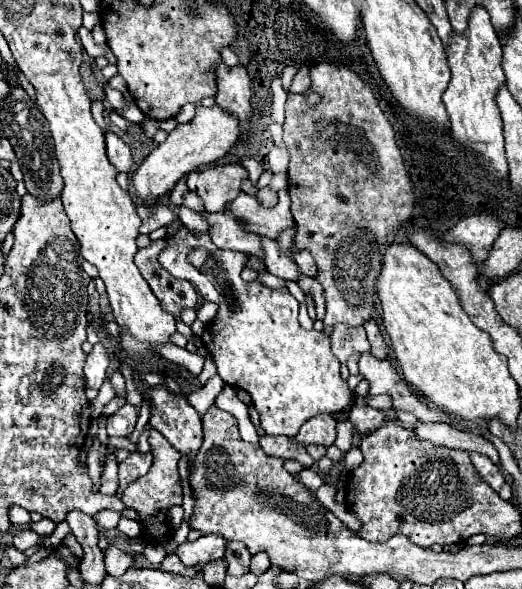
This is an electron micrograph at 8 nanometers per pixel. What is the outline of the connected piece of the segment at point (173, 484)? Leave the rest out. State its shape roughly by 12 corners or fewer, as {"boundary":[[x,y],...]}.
{"boundary":[[148,427],[154,463],[126,487],[144,539],[172,537],[168,507],[182,503],[180,453]]}

